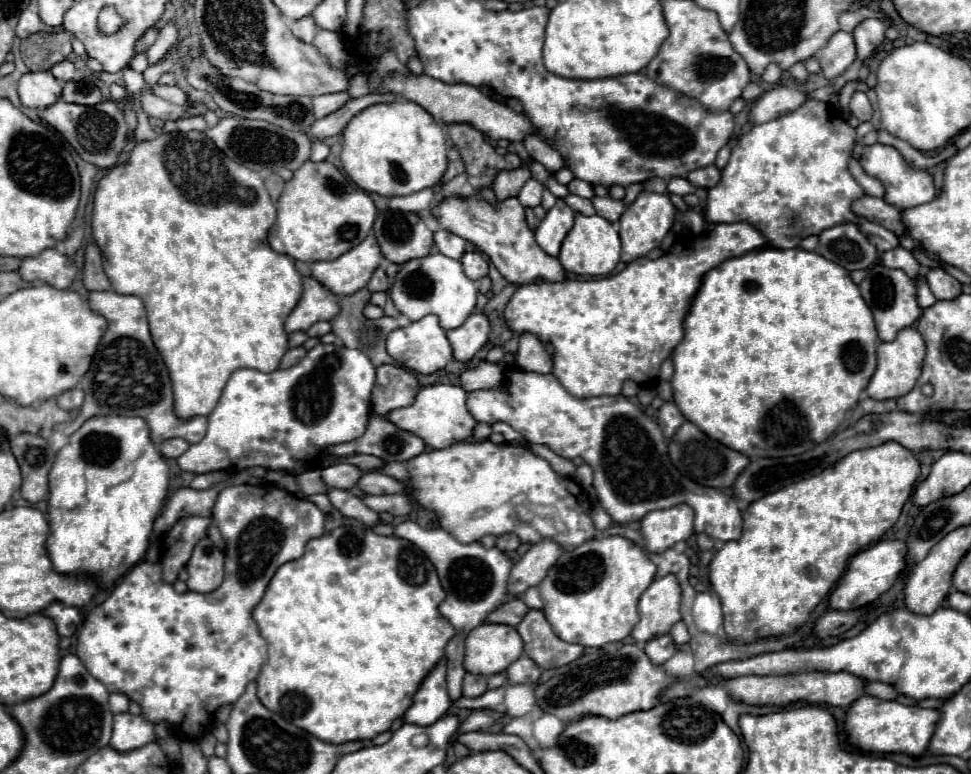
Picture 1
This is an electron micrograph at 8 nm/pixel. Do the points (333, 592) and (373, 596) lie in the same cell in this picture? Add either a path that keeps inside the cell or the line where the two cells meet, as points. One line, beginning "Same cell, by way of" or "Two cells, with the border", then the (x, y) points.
Same cell, by way of (361, 602)

